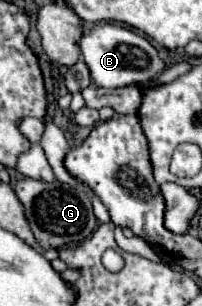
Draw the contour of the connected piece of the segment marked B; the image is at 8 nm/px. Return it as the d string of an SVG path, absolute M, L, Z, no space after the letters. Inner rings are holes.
M115 22L95 24L87 32L83 32L83 36L77 40L77 46L89 68L93 84L101 88L121 88L121 86L143 88L141 82L153 80L165 70L163 60L159 58L157 50L151 46L147 38Z

